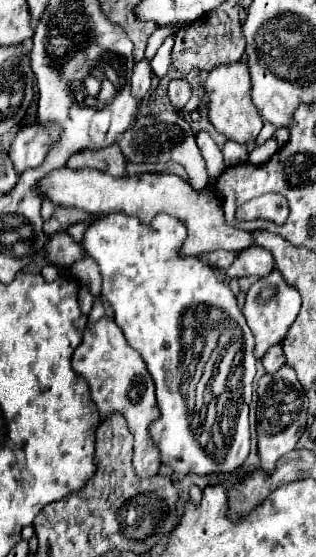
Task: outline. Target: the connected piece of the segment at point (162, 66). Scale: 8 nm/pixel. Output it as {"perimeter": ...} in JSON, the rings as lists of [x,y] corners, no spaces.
{"perimeter":[[[171,32],[171,34],[169,34],[165,40],[163,40],[163,44],[161,44],[161,47],[157,50],[155,56],[151,60],[152,72],[155,72],[155,76],[159,76],[159,78],[163,78],[163,76],[167,74],[169,66],[171,66],[173,36],[175,36],[175,32]]]}

